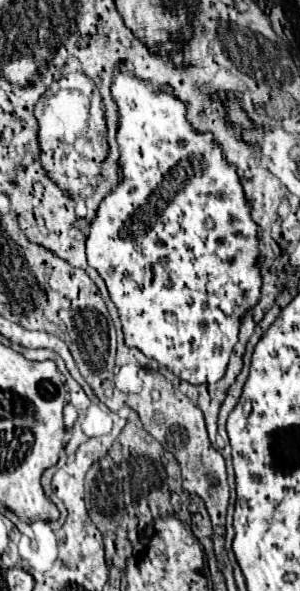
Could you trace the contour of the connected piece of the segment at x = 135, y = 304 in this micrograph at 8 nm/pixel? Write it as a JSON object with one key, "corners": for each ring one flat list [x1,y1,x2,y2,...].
{"corners":[[119,67,119,73,113,79,111,85,111,95,117,103,119,109,119,133,117,133,117,141,121,145,121,183,117,185,117,189,113,189,107,199,101,203,97,219,91,223,89,229,89,237,87,237,87,259,89,265,95,267,99,271,99,275,105,279,111,301,117,305,119,315,121,315,121,323,123,323,123,331,125,331,125,343,129,347,137,347,141,353,145,353,147,357,159,361,163,367,167,367,169,371,173,371,177,377,181,377,187,383,193,385,203,385,203,383,217,383,219,379,223,379,225,369,227,369,227,361,229,355,237,343,237,333,239,333,239,313,249,311,261,295,261,275,259,275,259,267,257,267,257,255,259,255,259,239,257,239,257,225,253,223,251,215,249,215,249,205,245,201,239,177,235,173,233,165,227,165,225,159,221,157,221,149,219,145,215,145,211,141,211,135,197,135,191,131,191,127,185,121,185,105,177,99,171,97,171,87,167,87,165,93,157,93,151,87,147,87,143,81,135,79,133,73,127,67]]}

